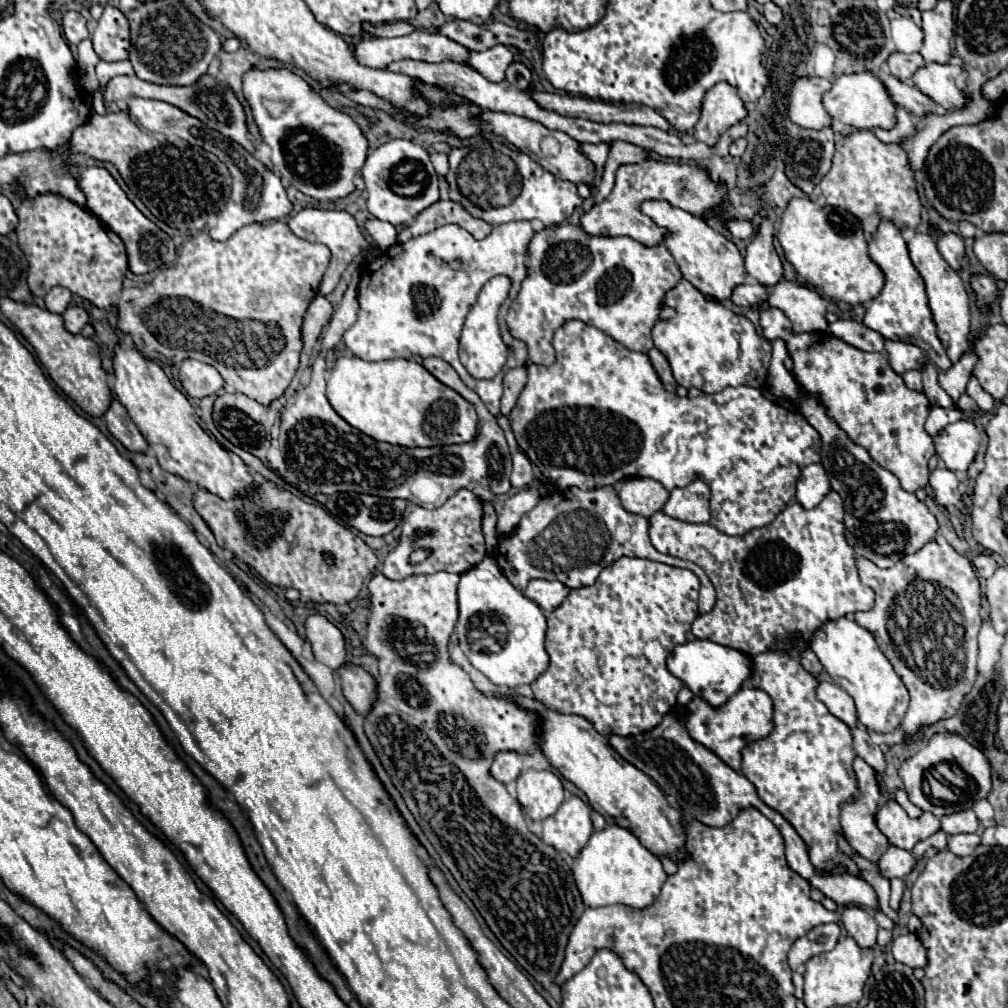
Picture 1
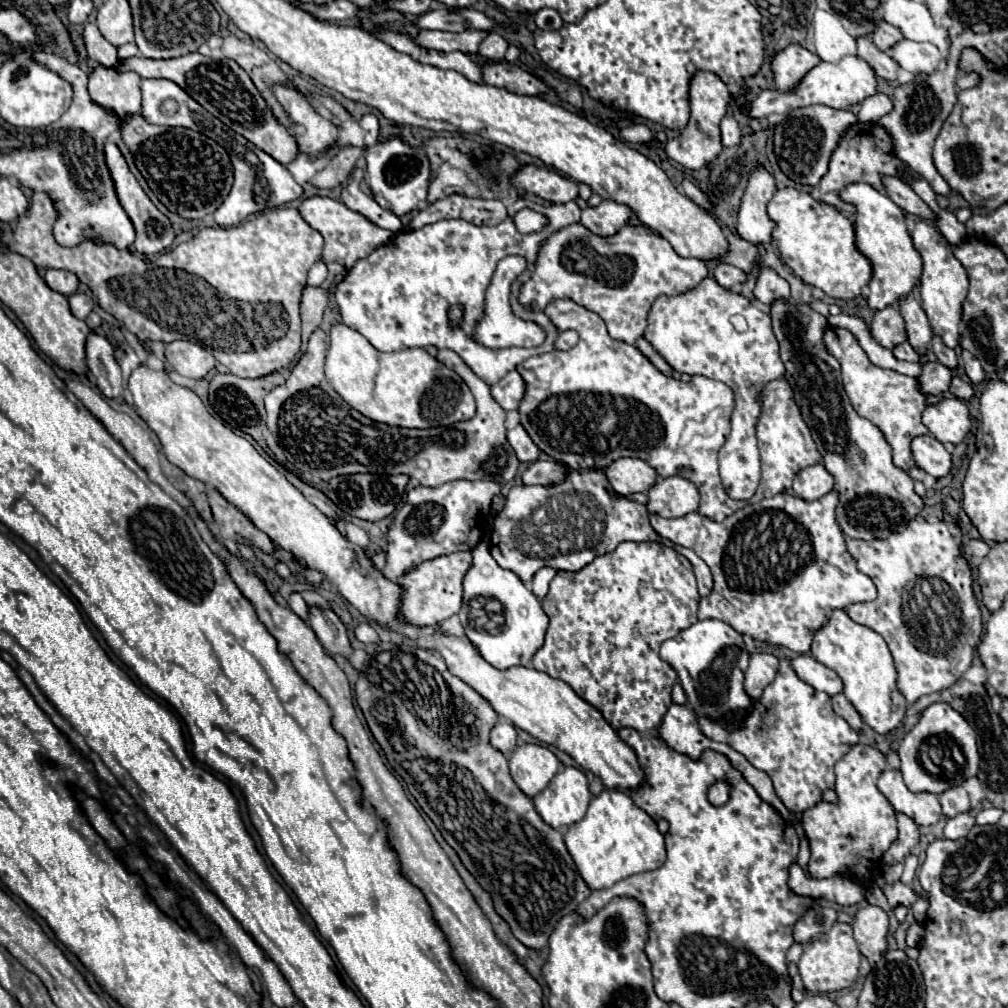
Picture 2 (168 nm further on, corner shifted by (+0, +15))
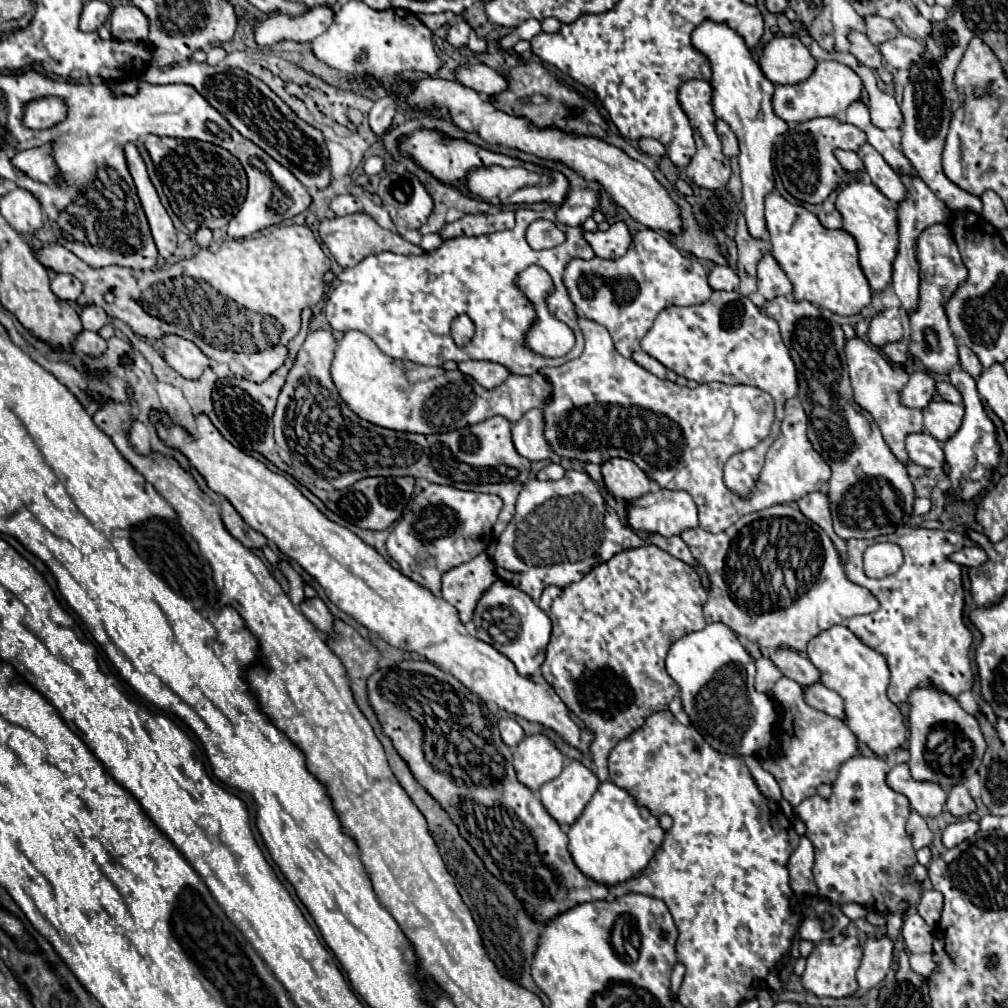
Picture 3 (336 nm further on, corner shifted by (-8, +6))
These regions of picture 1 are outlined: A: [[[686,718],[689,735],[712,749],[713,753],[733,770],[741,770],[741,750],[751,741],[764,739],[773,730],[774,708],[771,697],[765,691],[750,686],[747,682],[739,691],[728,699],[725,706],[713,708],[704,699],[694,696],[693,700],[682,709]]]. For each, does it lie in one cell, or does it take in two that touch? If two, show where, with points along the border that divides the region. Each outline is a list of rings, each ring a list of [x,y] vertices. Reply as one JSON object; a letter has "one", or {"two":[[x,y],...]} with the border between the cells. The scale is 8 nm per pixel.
{"A":"one"}

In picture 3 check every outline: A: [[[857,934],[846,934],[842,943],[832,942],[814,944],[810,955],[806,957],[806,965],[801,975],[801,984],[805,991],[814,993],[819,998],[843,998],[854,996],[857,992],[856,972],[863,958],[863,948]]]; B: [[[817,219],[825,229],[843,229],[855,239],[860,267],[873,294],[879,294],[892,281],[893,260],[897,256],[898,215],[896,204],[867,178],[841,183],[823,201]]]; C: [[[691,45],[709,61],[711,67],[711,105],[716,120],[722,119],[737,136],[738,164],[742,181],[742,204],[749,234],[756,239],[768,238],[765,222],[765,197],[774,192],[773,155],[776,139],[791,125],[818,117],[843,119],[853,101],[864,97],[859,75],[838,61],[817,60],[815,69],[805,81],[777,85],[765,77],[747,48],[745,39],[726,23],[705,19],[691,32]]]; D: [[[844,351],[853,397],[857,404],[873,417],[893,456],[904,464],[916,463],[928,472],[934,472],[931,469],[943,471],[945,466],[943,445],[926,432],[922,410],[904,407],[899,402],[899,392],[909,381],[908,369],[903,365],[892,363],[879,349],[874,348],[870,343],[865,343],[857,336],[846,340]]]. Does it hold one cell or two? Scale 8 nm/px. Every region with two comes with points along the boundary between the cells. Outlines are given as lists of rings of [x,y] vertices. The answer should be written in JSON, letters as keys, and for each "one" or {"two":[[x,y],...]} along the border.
{"A":"one","B":{"two":[[838,189],[834,207],[840,215],[842,228]]},"C":{"two":[[774,86],[771,99],[772,109],[790,125]]},"D":{"two":[[925,432],[911,432],[904,439],[904,447],[910,461]]}}

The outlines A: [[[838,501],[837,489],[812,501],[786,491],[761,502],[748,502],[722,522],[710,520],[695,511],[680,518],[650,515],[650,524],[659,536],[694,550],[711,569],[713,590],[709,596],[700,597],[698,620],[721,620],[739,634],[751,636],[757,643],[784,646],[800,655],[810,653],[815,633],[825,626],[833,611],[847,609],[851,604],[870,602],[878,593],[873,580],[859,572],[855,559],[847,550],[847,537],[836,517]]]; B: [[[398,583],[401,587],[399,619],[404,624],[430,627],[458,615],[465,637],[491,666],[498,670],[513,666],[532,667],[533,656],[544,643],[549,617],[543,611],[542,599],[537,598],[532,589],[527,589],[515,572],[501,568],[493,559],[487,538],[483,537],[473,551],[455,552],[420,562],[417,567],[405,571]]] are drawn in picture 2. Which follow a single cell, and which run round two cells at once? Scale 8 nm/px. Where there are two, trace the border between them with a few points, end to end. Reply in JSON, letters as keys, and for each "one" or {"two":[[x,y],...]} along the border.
{"A":"one","B":{"two":[[472,551],[471,563],[461,580],[462,594],[458,614]]}}

